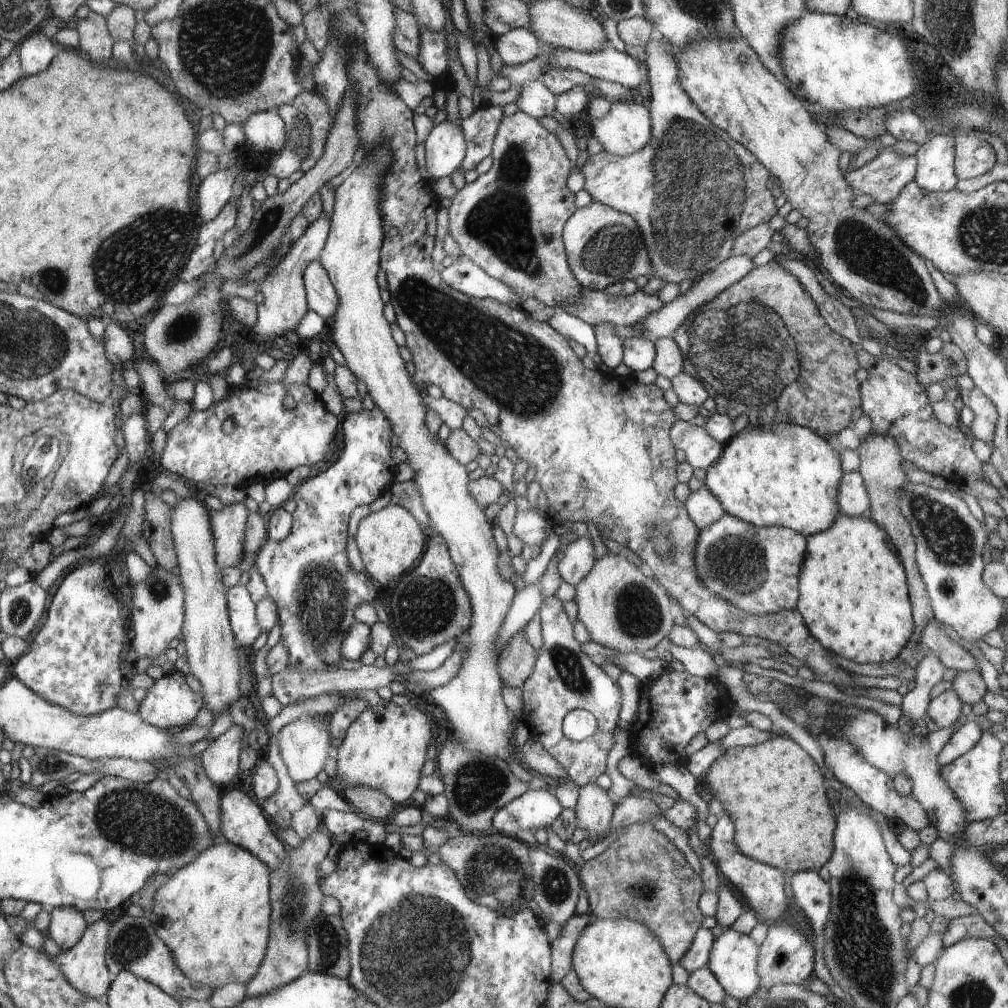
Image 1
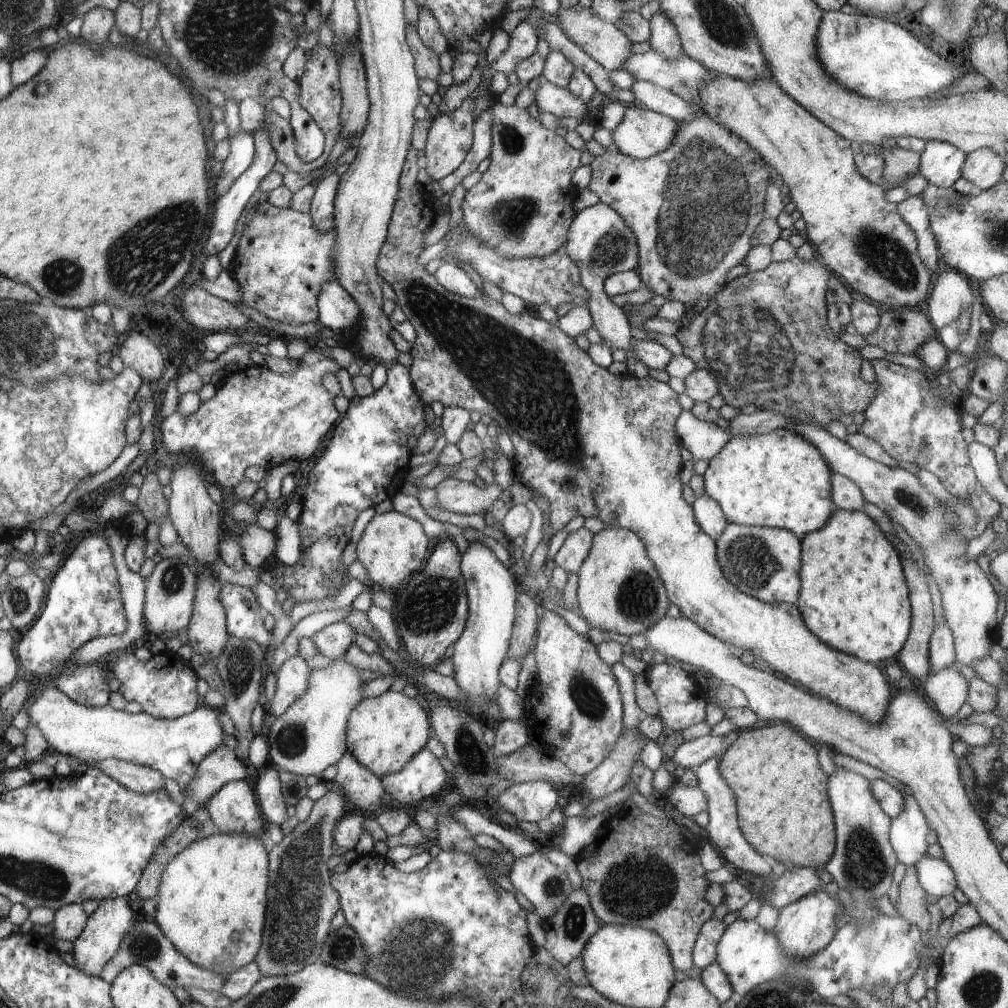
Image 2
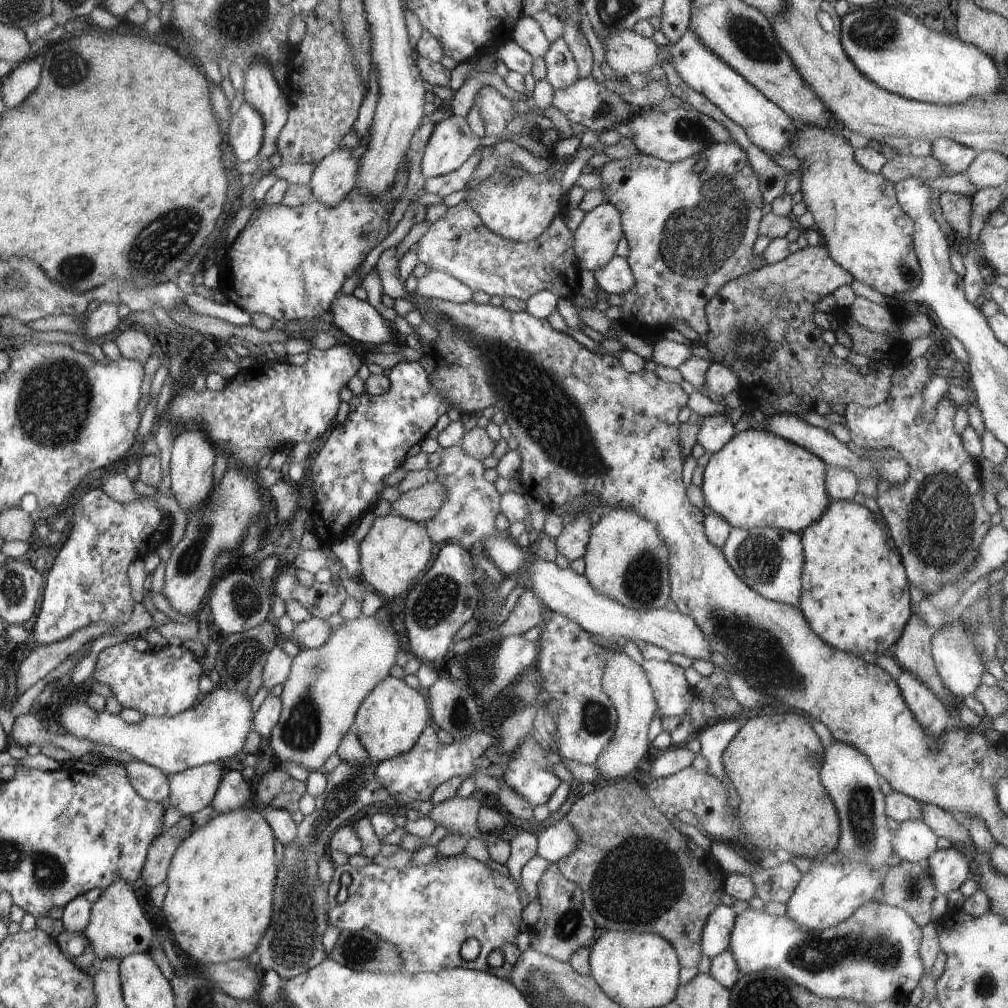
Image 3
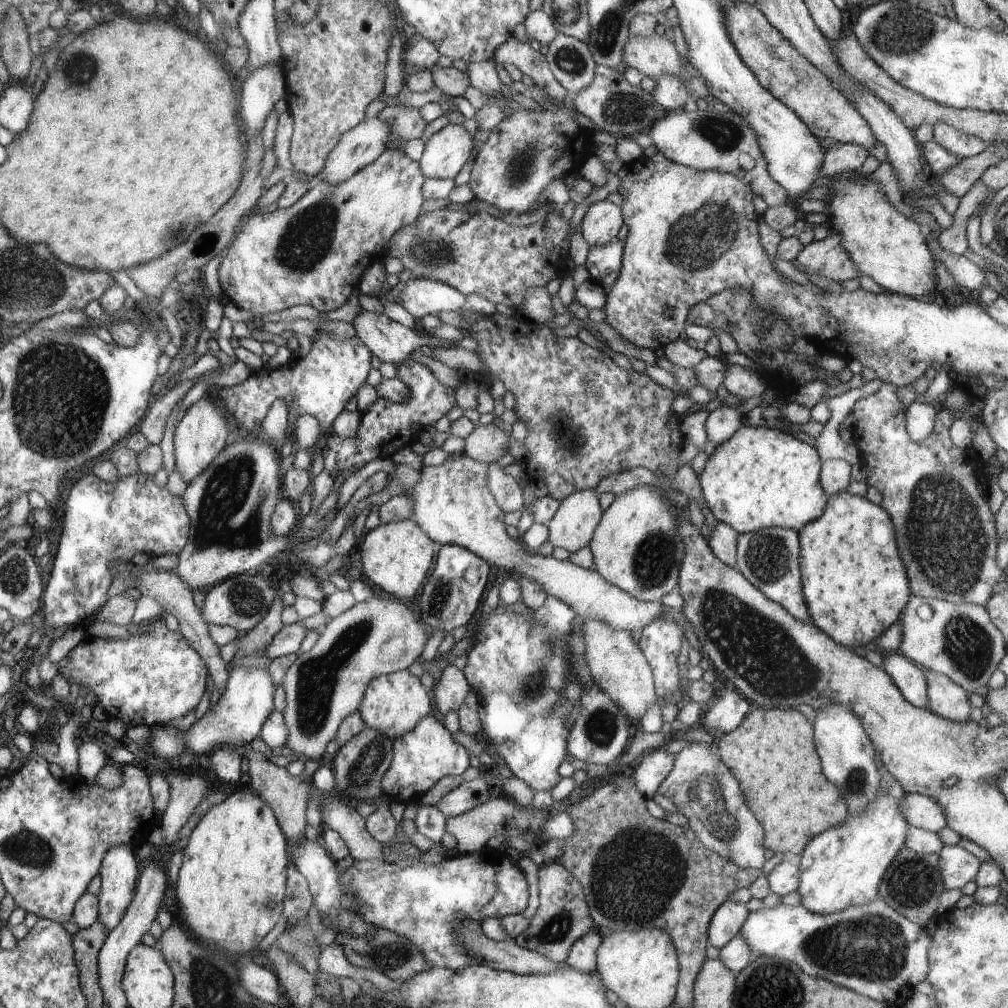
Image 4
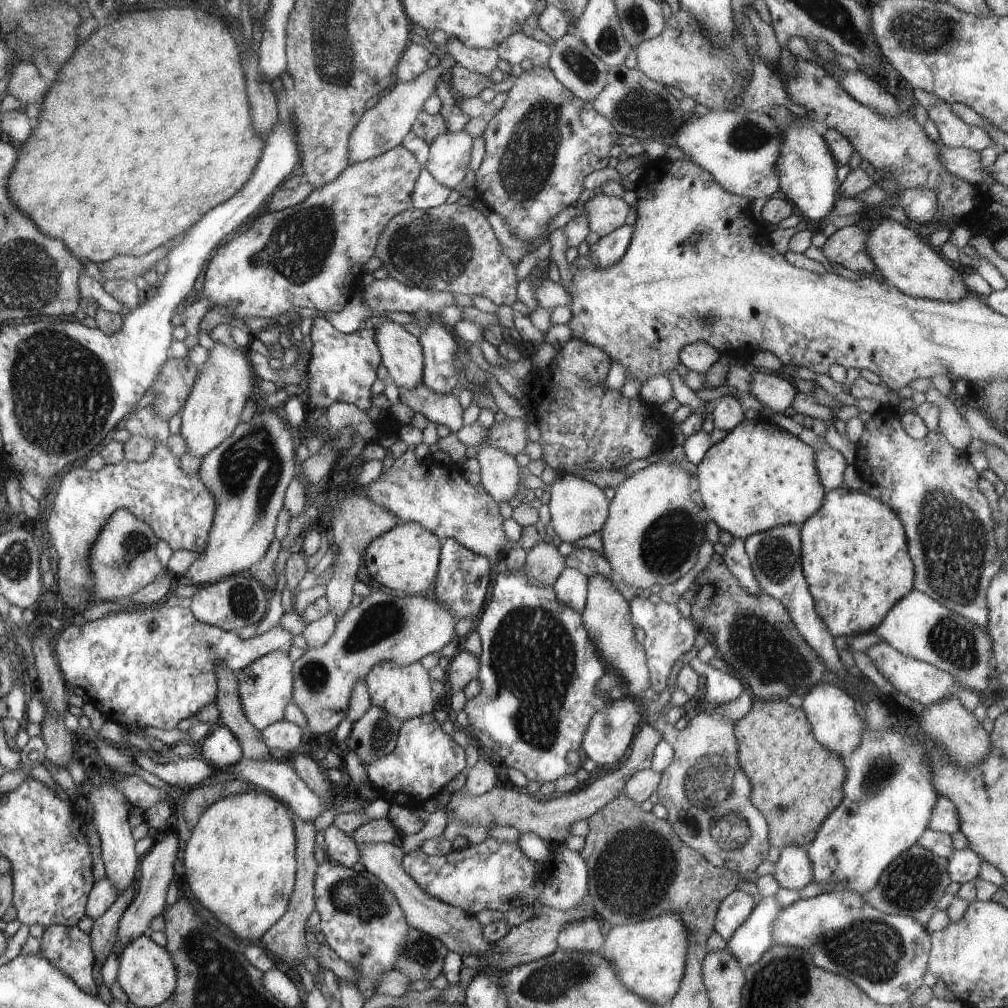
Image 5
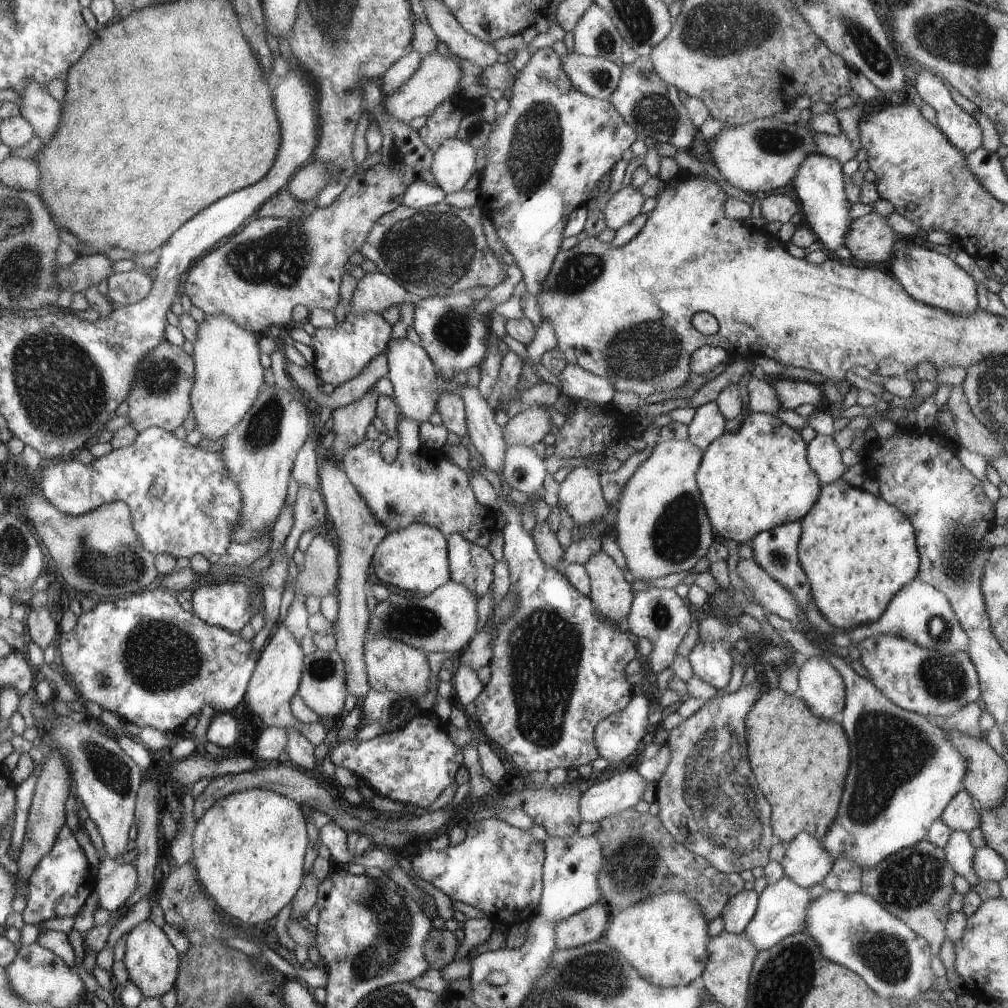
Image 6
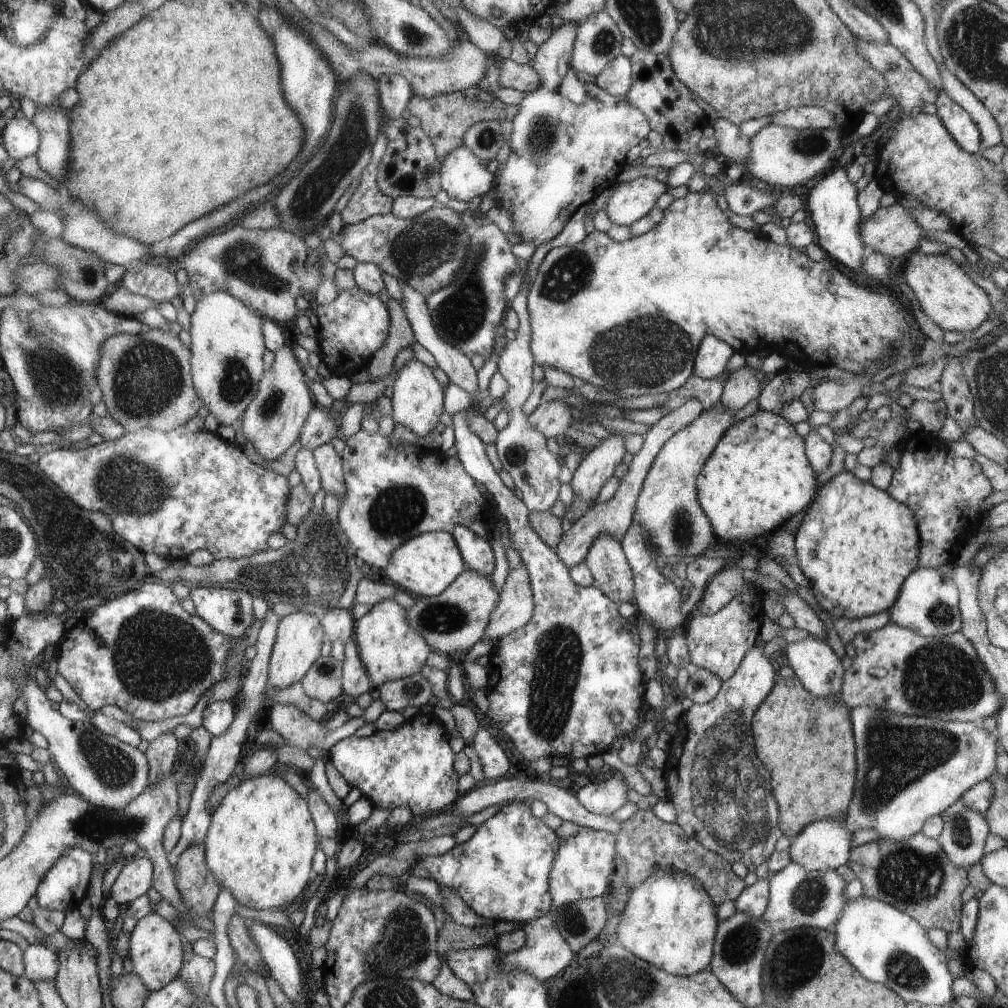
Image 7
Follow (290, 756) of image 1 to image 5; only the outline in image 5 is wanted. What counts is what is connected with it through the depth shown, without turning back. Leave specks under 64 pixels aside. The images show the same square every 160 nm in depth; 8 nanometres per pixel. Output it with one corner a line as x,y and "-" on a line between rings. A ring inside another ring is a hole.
382,590
372,591
336,623
334,634
324,646
308,648
293,662
292,703
305,714
309,747
313,736
332,732
347,718
349,702
359,681
381,663
395,662
412,665
422,656
440,651
456,636
454,626
458,619
436,596
392,596

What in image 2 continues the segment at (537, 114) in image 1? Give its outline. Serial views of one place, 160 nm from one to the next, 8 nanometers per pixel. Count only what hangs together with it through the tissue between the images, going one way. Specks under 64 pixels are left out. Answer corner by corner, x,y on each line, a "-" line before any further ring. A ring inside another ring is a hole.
541,80
540,83
538,90
534,93
535,104
540,111
554,114
559,119
572,116
578,121
589,116
588,103
574,97
568,89
561,89
546,80

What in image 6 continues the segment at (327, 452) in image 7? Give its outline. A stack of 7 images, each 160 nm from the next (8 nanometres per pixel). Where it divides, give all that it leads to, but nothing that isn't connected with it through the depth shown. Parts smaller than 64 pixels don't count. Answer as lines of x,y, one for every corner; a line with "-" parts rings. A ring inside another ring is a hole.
322,459
318,468
318,488
324,498
329,526
336,530
338,538
338,584
336,594
338,598
338,618
334,623
336,631
338,654
345,662
345,676
348,680
348,690
360,701
363,700
371,690
367,680
366,664
363,656
370,624
370,612
367,601
370,590
368,575
370,573
371,561
376,551
376,546
389,534
388,528
378,522
372,514
368,504
362,500
358,490
348,479
346,472
329,459

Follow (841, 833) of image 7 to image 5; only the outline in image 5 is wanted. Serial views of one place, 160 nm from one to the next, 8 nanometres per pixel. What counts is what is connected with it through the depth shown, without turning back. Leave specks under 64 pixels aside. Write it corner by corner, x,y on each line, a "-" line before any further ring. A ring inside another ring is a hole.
784,847
774,865
774,878
782,888
801,891
811,883
811,862
806,847

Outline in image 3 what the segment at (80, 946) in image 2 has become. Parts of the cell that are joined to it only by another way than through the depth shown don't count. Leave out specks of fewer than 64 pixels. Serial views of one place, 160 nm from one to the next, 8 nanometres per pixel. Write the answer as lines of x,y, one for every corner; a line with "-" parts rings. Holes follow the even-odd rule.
118,878
108,888
103,889
102,895
92,906
90,923
83,932
94,954
98,956
97,961
106,960
106,958
122,960
130,954
151,950
150,942
152,942
152,936
155,935
152,934
152,926
144,918
144,912
138,906
138,898
130,886
132,886
130,882

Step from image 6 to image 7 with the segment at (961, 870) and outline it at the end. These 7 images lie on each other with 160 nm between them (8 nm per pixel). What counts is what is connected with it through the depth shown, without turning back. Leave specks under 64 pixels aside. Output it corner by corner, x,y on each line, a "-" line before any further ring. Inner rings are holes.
962,798
956,800
939,815
942,827
936,839
946,852
948,860
958,868
970,868
986,855
986,838
990,828
984,814
970,810

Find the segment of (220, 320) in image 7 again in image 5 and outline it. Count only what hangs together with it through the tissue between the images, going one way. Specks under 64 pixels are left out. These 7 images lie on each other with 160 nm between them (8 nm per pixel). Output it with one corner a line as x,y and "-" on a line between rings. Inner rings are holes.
216,343
209,350
207,361
202,365
201,377
194,383
186,406
182,407
182,429
190,456
203,459
220,446
233,432
240,422
242,408
252,392
252,366
250,358
242,354
241,348
231,350
223,344

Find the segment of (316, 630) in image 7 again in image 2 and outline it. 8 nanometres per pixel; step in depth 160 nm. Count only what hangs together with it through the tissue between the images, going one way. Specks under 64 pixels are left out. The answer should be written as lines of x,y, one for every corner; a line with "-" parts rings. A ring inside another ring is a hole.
50,685
34,686
27,698
26,710
28,710
29,722
32,722
49,746
52,746
60,755
73,757
79,762
101,761
104,759
118,759
140,766
156,769
164,778
172,778
178,782
180,788
185,791
191,781
197,777
200,761
211,751
224,745
218,715
224,710
212,708
208,705
198,707
192,713
175,719
157,719
142,711
141,713
127,713
119,711
112,706
87,707
74,702
69,695

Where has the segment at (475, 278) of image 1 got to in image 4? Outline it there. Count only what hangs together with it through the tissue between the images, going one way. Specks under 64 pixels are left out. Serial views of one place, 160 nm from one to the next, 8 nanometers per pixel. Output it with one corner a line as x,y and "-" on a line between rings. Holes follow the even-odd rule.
412,277
406,282
400,296
401,305
418,323
427,314
437,314
443,310
460,310
468,305
466,295
450,283
430,277

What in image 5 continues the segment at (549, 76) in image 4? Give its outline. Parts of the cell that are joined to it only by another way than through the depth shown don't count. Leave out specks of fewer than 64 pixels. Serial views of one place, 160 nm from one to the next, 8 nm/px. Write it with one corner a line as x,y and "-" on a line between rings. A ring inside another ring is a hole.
520,31
501,42
496,48
499,57
508,64
520,64
522,60
530,60
534,67
548,65
551,47
542,41
535,40
532,35
526,36

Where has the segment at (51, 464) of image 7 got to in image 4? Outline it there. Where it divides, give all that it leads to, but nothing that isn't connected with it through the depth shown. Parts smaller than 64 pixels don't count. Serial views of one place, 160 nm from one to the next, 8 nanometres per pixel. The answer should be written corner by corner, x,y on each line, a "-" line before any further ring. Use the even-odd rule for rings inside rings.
138,473
131,477
120,477
115,483
104,482
94,474
89,474
81,478
80,481
75,482
66,502
64,504
64,520
62,534
58,543
57,557
54,558
54,564
50,574
48,584
46,584
46,602
42,601
44,614
40,615
40,622
46,620
46,626
50,626
51,629
62,629
63,627
73,628
74,626
83,625
89,617
92,617
96,610
100,608
109,599
108,589
112,582
113,575
115,574
115,567
117,563
130,563
132,558
136,556
136,552
144,552
150,558
154,556
160,556
164,554
178,554
182,547
187,543
189,535
190,517
185,503
181,497
175,497
168,489
167,486
163,488
158,487
154,483
154,477

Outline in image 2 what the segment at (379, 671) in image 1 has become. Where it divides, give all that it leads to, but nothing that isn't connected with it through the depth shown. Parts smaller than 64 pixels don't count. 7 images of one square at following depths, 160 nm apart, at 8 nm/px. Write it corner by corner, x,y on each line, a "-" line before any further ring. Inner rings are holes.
299,654
285,660
275,672
276,690
266,713
282,716
307,691
310,673
311,668

